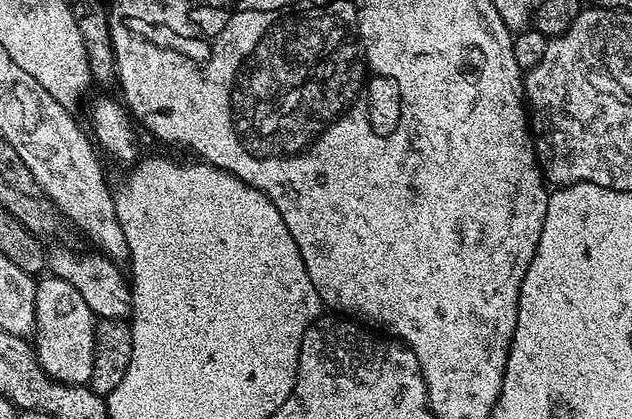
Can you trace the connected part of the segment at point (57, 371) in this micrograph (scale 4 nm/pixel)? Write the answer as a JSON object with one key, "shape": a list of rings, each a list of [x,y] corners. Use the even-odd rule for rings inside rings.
{"shape":[[[47,274],[36,283],[33,347],[35,357],[47,376],[63,384],[90,385],[96,323],[97,318],[89,306],[85,306],[85,298],[81,298],[81,294],[77,294],[76,288],[69,286],[69,282]]]}

